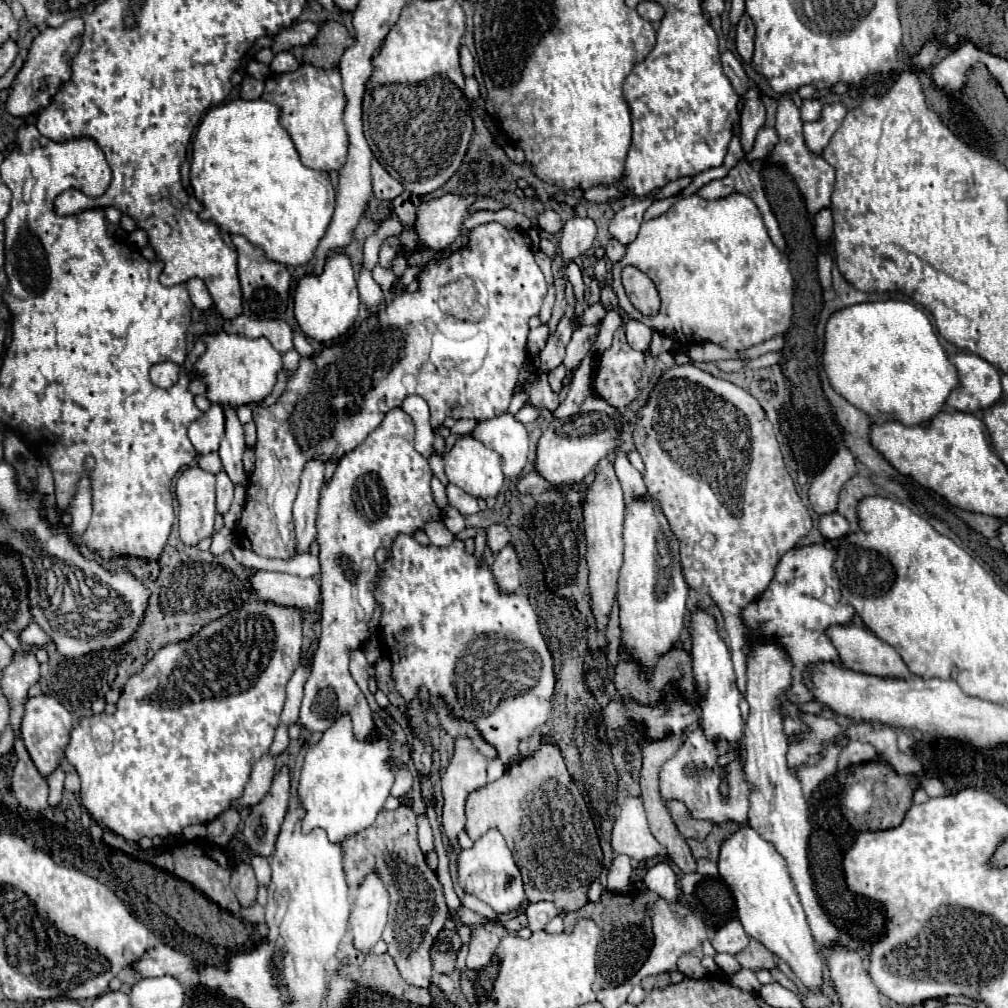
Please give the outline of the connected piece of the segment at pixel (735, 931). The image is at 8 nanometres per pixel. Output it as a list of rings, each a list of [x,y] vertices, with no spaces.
[[[733,919],[733,921],[729,921],[727,925],[723,925],[715,933],[711,945],[715,947],[717,953],[731,953],[731,955],[735,955],[735,953],[743,951],[749,945],[749,939],[751,937],[745,933],[741,921]]]

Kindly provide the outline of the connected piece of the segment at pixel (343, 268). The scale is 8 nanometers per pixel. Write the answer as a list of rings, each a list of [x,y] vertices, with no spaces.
[[[333,255],[321,275],[305,275],[295,289],[295,317],[301,331],[319,341],[331,341],[349,331],[359,313],[359,295],[351,261],[345,255]]]

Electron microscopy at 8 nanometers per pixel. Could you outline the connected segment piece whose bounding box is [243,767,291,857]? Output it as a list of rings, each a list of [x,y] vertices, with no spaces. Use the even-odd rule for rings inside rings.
[[[283,767],[273,779],[271,791],[267,793],[267,797],[259,805],[251,807],[251,813],[245,821],[243,843],[255,855],[259,857],[273,855],[275,839],[279,835],[283,817],[287,813],[289,795],[291,795],[289,793],[289,771],[287,767]]]

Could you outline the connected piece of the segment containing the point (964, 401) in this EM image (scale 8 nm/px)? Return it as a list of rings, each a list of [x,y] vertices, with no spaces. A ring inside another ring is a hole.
[[[973,353],[951,355],[959,371],[959,387],[949,395],[947,405],[963,413],[981,413],[1001,397],[1001,375],[997,367]]]

